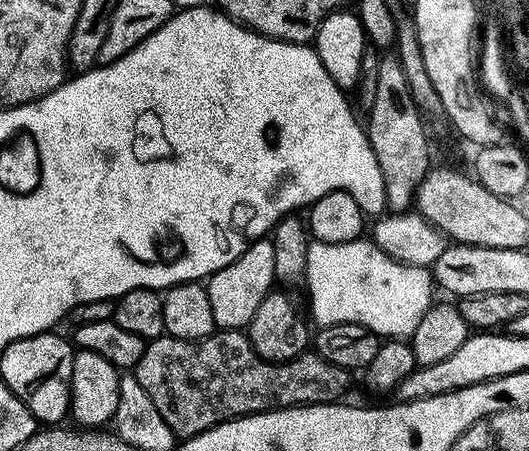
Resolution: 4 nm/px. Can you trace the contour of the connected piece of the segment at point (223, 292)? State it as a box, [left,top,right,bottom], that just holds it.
[206,239,275,331]

